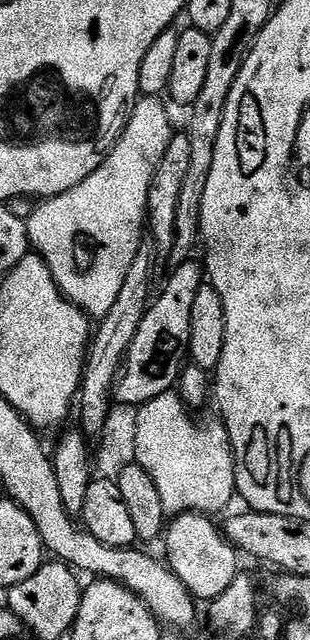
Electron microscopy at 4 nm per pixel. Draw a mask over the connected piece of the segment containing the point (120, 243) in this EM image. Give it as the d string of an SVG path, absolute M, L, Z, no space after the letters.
M157 96L139 99L122 131L122 139L110 149L104 163L88 174L80 186L72 186L72 190L64 194L43 199L39 203L42 205L26 220L31 249L41 256L48 270L52 270L52 278L60 291L95 321L104 319L116 298L120 298L124 278L128 270L132 270L132 262L144 239L148 190L160 166L160 158L164 158L164 150L168 150L168 142L176 134L176 128L170 125L170 112L162 102Z

